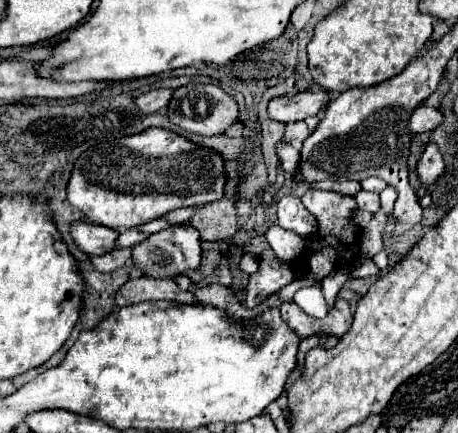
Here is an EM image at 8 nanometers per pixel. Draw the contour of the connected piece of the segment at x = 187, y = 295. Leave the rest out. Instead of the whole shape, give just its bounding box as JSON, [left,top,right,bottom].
[115,276,195,306]

